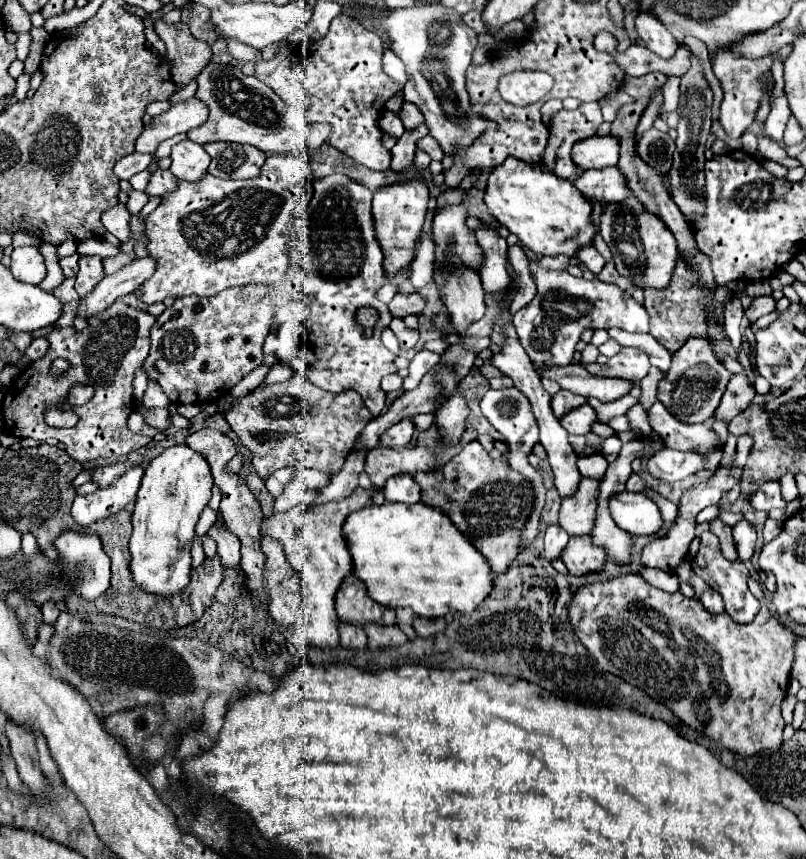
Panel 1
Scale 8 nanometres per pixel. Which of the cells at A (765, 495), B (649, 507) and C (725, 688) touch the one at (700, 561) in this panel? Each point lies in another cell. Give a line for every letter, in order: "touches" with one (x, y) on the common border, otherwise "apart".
A: apart
B: apart
C: touches (745, 622)

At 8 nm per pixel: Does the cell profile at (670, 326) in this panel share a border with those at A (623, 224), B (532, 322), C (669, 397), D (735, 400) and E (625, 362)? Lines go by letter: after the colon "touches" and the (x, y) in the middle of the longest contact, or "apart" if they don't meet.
A: touches (670, 281)
B: touches (645, 309)
C: touches (686, 339)
D: apart
E: apart

